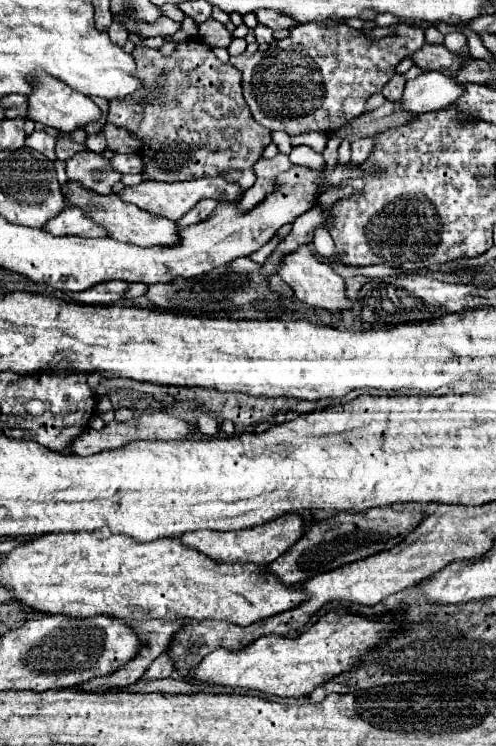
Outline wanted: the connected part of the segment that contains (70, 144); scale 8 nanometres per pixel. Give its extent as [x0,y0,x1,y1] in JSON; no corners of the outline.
[57,133,87,161]

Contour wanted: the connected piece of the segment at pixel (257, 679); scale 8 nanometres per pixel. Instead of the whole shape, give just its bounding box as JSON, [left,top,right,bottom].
[189,609,393,697]

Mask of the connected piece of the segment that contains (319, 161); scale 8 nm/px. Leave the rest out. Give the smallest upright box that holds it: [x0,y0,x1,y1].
[289,145,326,170]

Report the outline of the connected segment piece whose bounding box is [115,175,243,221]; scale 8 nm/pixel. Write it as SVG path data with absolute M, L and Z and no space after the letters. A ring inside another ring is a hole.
M213 175L211 179L195 179L191 183L155 183L155 181L143 181L139 185L133 187L125 187L123 191L115 193L119 199L123 199L125 203L133 203L143 211L179 221L187 211L191 211L195 207L195 203L199 203L201 199L217 199L217 201L227 201L227 203L235 203L241 199L243 189L237 183L227 181L223 175Z

